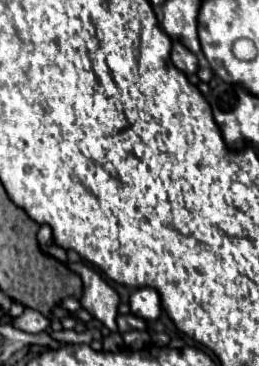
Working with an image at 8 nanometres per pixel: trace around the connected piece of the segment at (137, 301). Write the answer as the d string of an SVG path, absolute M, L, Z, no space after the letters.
M137 288L131 294L131 312L143 320L157 320L161 314L161 302L155 288Z

